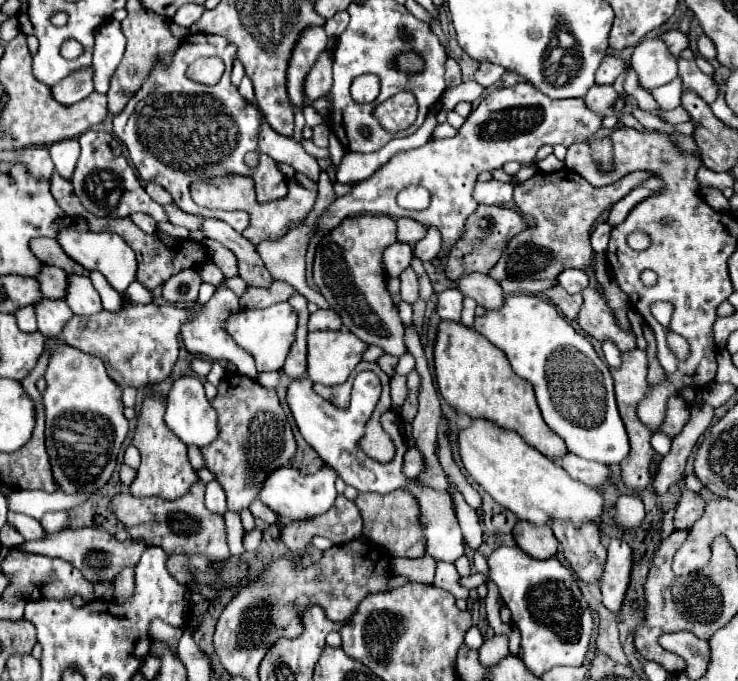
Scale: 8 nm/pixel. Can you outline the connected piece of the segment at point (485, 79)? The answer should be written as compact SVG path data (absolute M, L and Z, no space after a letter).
M480 65L478 73L474 75L474 81L480 83L482 87L490 87L496 81L500 81L500 77L504 75L504 69L498 65Z

